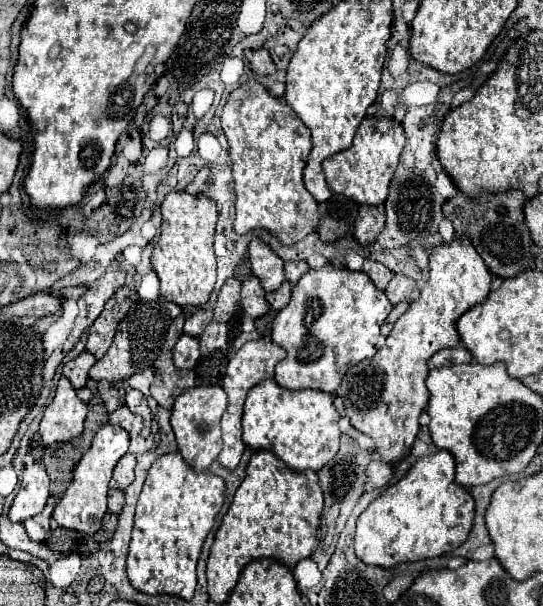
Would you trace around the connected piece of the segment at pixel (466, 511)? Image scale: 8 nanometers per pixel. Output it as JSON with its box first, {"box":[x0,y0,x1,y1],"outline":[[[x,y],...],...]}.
{"box":[354,450,474,568],"outline":[[[446,450],[418,460],[406,476],[382,492],[358,518],[354,552],[370,566],[396,568],[398,564],[436,558],[456,550],[474,522],[474,500],[454,482],[454,458]]]}

